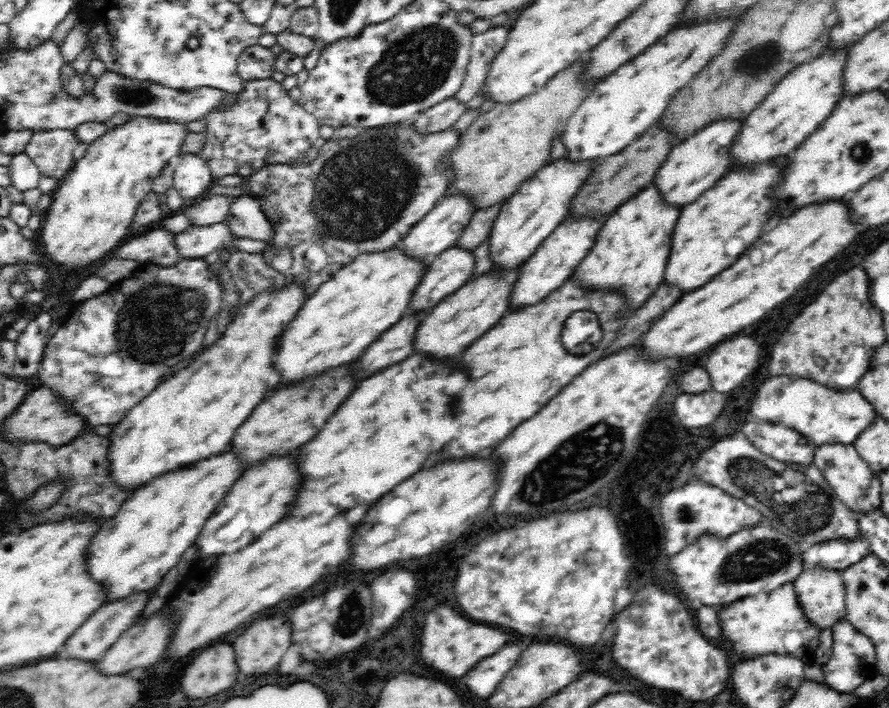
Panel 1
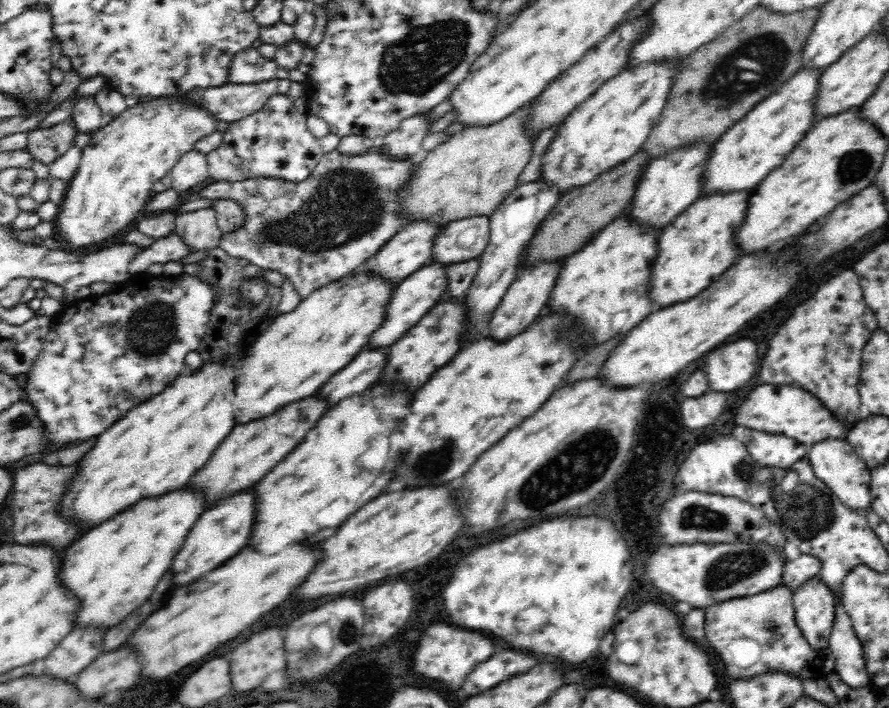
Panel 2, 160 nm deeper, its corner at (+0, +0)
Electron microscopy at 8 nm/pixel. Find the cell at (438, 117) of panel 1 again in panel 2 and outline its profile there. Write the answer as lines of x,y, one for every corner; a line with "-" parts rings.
427,112
403,120
397,130
378,140
383,152
396,155
401,160
421,162
427,154
422,149
422,142
431,134
432,121

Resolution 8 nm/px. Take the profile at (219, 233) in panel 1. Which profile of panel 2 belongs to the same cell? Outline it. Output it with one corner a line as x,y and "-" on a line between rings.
172,233
155,241
147,249
138,253
138,256
130,262
128,271
131,277
144,275
148,266
154,263
163,263
169,260
190,261
197,257
192,255
192,247
186,243
182,235

